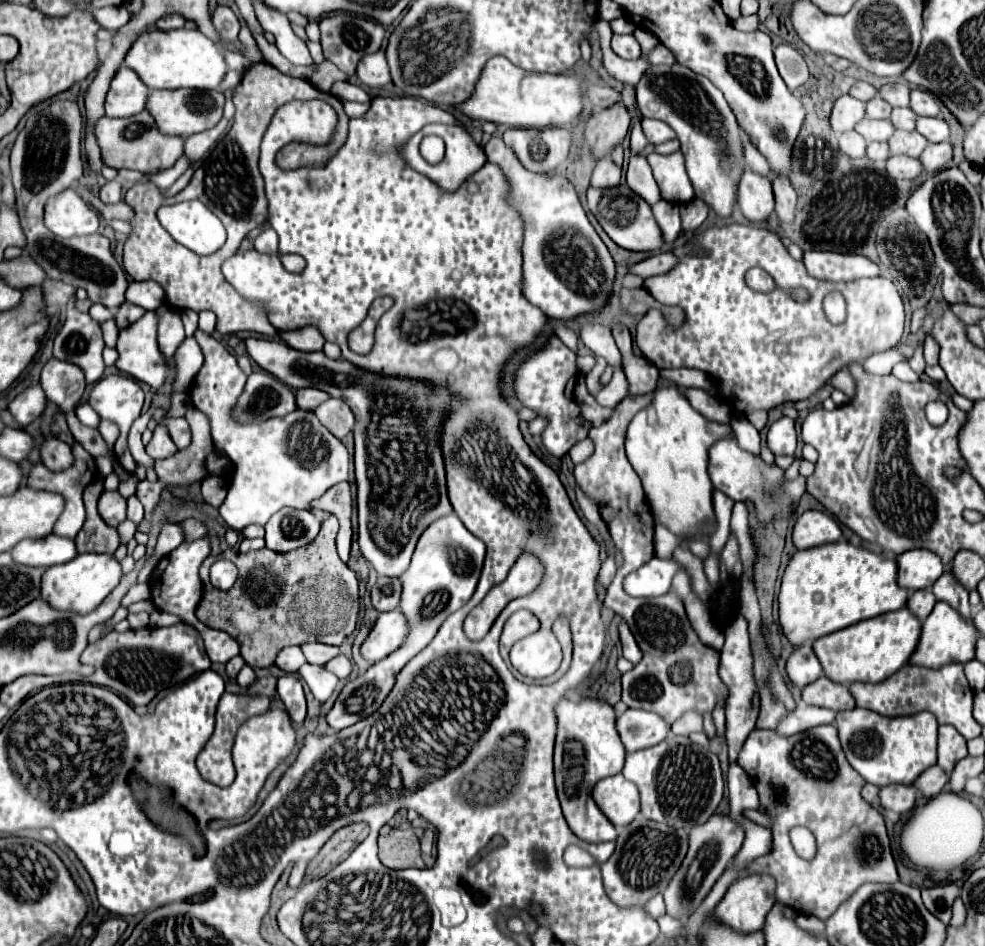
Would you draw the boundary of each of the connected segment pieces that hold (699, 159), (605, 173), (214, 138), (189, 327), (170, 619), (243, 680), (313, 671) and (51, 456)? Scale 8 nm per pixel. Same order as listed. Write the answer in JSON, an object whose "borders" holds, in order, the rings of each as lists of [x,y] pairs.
{"borders":[[[[653,65],[637,85],[637,105],[643,117],[665,121],[681,143],[685,169],[695,195],[721,219],[729,219],[737,203],[737,185],[743,175],[743,145],[737,119],[723,93],[703,75],[675,65]]],[[[603,157],[603,161],[597,161],[597,167],[591,177],[593,187],[615,187],[619,185],[621,167],[615,165],[609,157]]],[[[223,117],[213,129],[201,131],[201,133],[197,133],[197,135],[191,135],[191,137],[185,141],[185,155],[191,157],[193,165],[195,165],[197,161],[201,161],[201,159],[215,147],[215,143],[219,141],[219,137],[221,137],[223,131],[227,129],[227,123],[229,123],[229,121]]],[[[183,311],[183,325],[185,325],[185,335],[191,337],[193,331],[197,329],[197,313],[195,311]]],[[[153,609],[151,611],[151,625],[153,627],[169,627],[169,625],[175,625],[179,623],[181,619],[177,615],[171,615],[171,613],[163,613],[163,611],[157,611]]],[[[245,665],[245,667],[239,671],[239,675],[237,675],[239,687],[249,687],[249,685],[255,683],[255,679],[257,679],[257,675],[255,675],[255,671],[253,671],[249,665]]],[[[305,663],[299,667],[297,673],[309,685],[309,689],[317,701],[327,701],[339,683],[339,679],[321,665]]],[[[49,437],[43,441],[41,445],[41,461],[51,469],[51,471],[61,471],[67,469],[73,463],[73,455],[71,455],[71,447],[67,443],[63,443],[57,437]]]]}

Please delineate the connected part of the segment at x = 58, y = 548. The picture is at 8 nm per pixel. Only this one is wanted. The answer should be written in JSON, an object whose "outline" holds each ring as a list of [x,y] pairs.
{"outline":[[[47,535],[43,539],[23,539],[11,551],[15,561],[31,567],[53,567],[77,557],[75,543],[59,535]]]}

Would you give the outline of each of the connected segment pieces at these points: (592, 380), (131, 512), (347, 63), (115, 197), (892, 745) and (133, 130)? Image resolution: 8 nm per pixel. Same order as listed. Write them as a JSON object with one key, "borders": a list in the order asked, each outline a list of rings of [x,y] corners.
{"borders":[[[[597,357],[597,365],[593,367],[591,373],[587,373],[585,383],[587,383],[587,389],[589,389],[589,393],[591,393],[593,397],[595,397],[595,393],[599,393],[599,389],[603,389],[603,385],[599,383],[599,379],[601,379],[605,367],[607,367],[607,361],[605,361],[603,357]]],[[[131,495],[127,499],[127,519],[133,521],[135,525],[139,525],[141,519],[143,519],[143,505],[141,505],[141,501],[135,495]]],[[[329,13],[327,17],[319,19],[321,29],[321,47],[327,61],[335,63],[341,71],[353,75],[359,59],[367,53],[375,53],[381,47],[381,41],[385,37],[385,29],[371,19],[349,15],[349,13]]],[[[109,181],[99,189],[99,197],[105,203],[121,201],[121,181]]],[[[851,709],[837,713],[837,729],[843,751],[851,767],[877,787],[891,783],[911,785],[925,769],[937,763],[937,727],[935,715],[921,711],[907,717],[883,717],[867,709]]],[[[147,111],[125,119],[101,117],[95,125],[95,135],[97,135],[97,145],[101,149],[103,163],[115,169],[137,169],[149,175],[173,167],[173,163],[183,155],[183,139],[161,135],[155,127],[153,117]]]]}

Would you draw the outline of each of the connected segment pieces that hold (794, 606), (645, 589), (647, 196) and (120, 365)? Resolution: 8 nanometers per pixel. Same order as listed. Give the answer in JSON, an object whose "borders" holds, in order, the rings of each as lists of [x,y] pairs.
{"borders":[[[[847,541],[797,551],[781,579],[779,625],[791,645],[815,641],[851,623],[897,611],[907,603],[909,591],[897,585],[895,557],[855,547]]],[[[653,557],[649,563],[639,567],[635,573],[625,577],[625,591],[637,597],[665,595],[671,587],[671,579],[681,565],[669,559]]],[[[631,155],[629,169],[627,169],[627,185],[651,205],[661,199],[659,187],[655,183],[653,175],[649,173],[649,165],[643,155]]],[[[147,311],[139,321],[135,321],[135,325],[121,329],[115,349],[119,351],[119,359],[115,363],[115,367],[119,371],[151,385],[153,389],[161,389],[161,385],[169,373],[169,363],[163,359],[163,355],[157,347],[157,315],[153,311]]]]}

